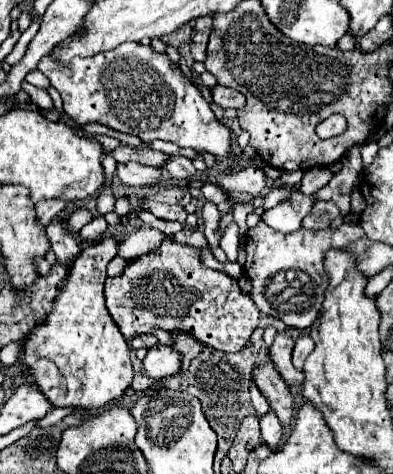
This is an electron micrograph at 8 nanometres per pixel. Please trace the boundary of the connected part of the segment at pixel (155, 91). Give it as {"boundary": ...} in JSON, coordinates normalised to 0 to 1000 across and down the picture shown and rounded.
{"boundary":[[[321,91],[244,120],[188,124],[178,137],[148,137],[117,116],[97,146],[158,200],[163,234],[193,264],[254,259],[290,276],[346,285],[372,302],[392,293],[438,297],[458,310],[560,331],[601,361],[606,331],[590,310],[585,272],[550,251],[509,188],[463,158],[427,116],[397,112],[387,99]]]}

